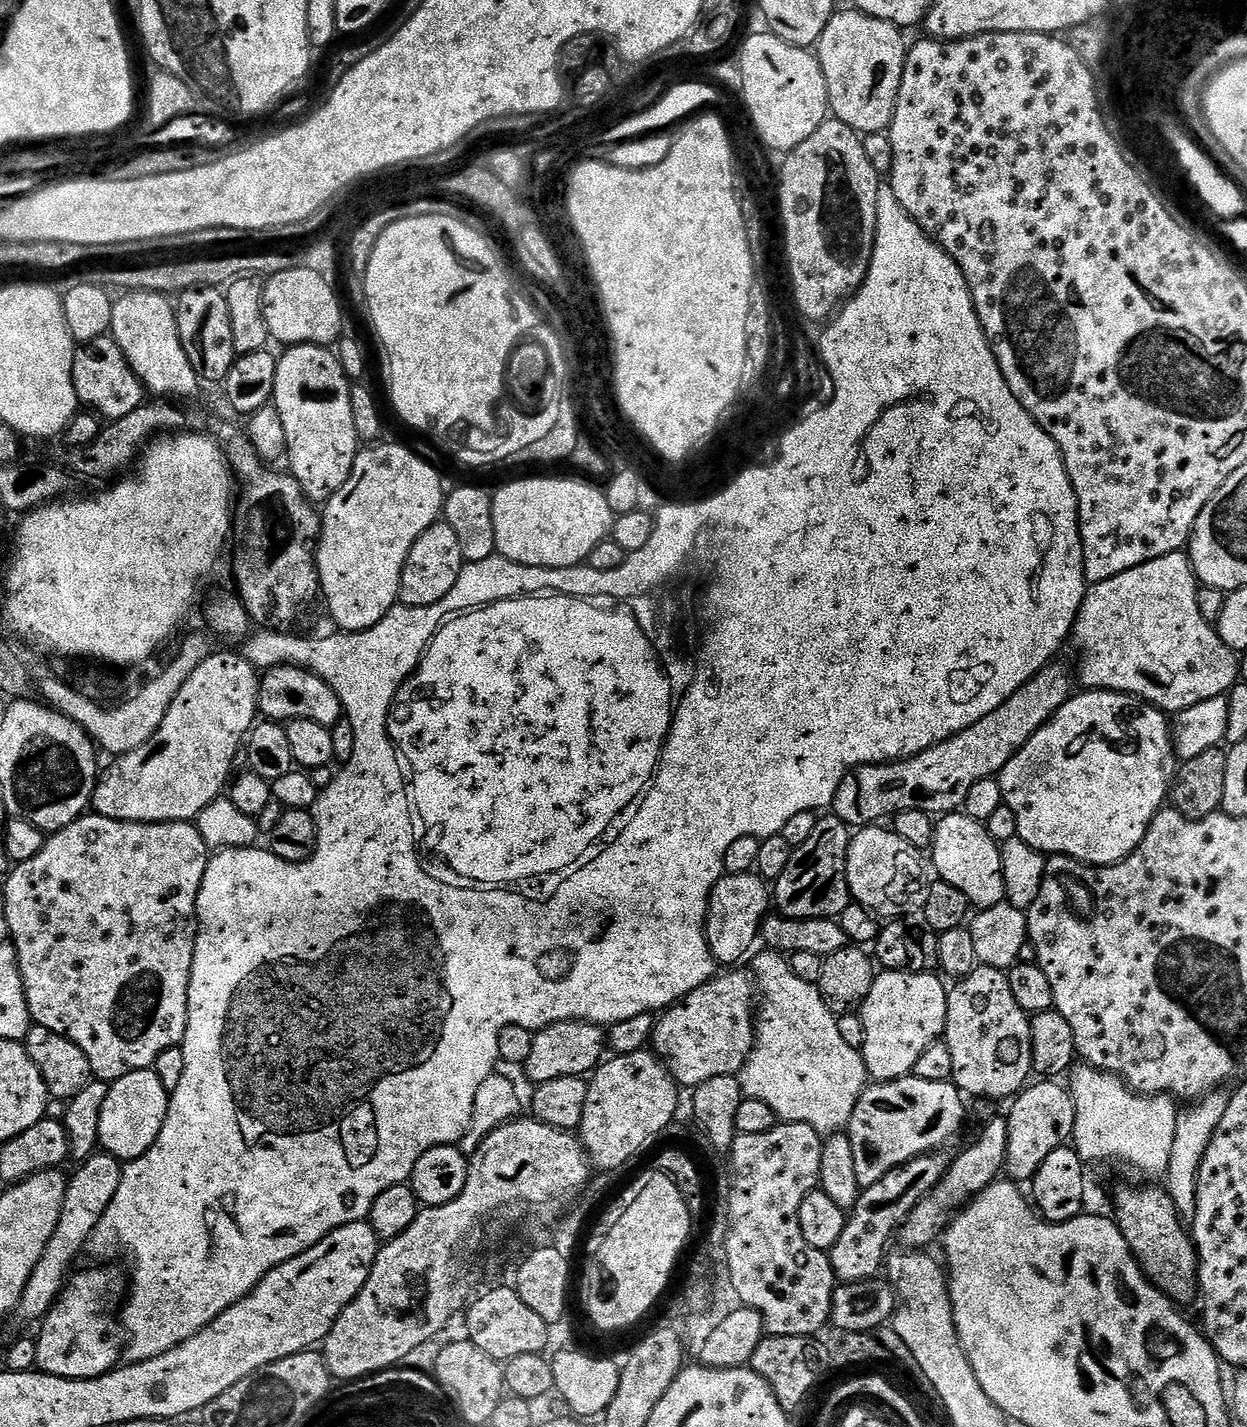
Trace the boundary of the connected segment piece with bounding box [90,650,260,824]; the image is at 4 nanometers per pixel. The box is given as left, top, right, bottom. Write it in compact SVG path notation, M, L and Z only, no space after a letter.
M224 650L228 652L213 651L206 657L201 665L189 676L189 680L178 691L177 697L171 703L166 713L166 718L162 720L162 724L158 726L157 732L149 739L141 748L134 749L130 753L119 757L114 764L108 769L103 769L102 775L97 779L96 788L92 791L91 811L97 816L105 816L106 818L114 818L115 820L129 820L135 824L170 824L174 820L183 820L192 822L197 819L200 812L206 810L211 803L214 803L222 796L222 793L229 787L230 777L233 775L232 763L235 762L236 756L241 755L244 737L248 731L252 729L253 724L258 720L258 703L260 701L260 683L257 669L252 667L252 663L248 661L244 655L236 650Z

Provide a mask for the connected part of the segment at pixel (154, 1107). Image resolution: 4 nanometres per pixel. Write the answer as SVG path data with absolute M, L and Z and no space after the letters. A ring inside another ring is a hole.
M143 1068L111 1081L106 1102L102 1102L102 1118L98 1118L99 1147L121 1162L142 1158L142 1154L154 1146L162 1122L166 1122L169 1095L152 1068Z

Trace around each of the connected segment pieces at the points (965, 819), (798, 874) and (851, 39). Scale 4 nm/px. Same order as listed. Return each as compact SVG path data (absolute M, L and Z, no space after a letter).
M957 810L936 820L936 833L930 849L936 876L960 890L973 909L983 910L1005 903L1001 845L987 832L981 821Z
M824 814L817 819L810 838L793 847L786 870L782 870L782 874L774 881L774 908L779 915L789 916L791 920L813 920L814 918L830 920L840 917L842 910L846 910L850 902L846 872L849 839L849 825L843 824L836 815Z
M836 10L826 23L821 38L814 45L814 55L820 62L820 69L826 78L828 106L831 115L850 126L856 132L869 136L875 132L887 132L894 118L894 106L898 102L898 90L902 86L904 59L908 56L908 48L904 44L905 33L895 28L890 22L882 22L878 18L870 18L855 10L842 12Z

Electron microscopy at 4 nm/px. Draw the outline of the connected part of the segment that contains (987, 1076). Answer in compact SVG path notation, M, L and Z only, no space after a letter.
M977 966L969 976L957 979L953 984L956 985L951 985L948 994L948 1013L942 1037L944 1043L950 1046L950 1058L954 1062L951 1083L968 1098L985 1096L988 1100L1007 1101L1015 1097L1033 1075L1030 1046L1032 1021L1029 1013L1024 1012L1022 1006L1018 1006L1018 1002L1014 1002L1010 982L1001 969Z

